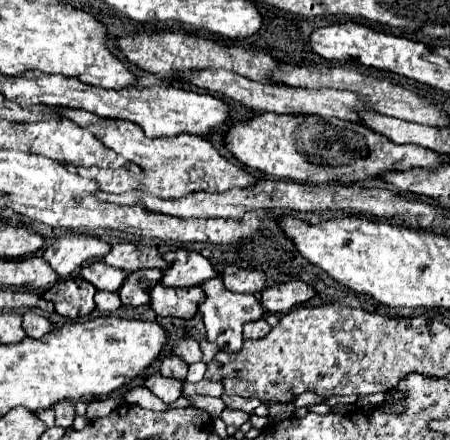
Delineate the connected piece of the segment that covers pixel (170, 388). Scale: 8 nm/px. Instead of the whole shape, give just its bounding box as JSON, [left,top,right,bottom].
[144,373,182,405]

